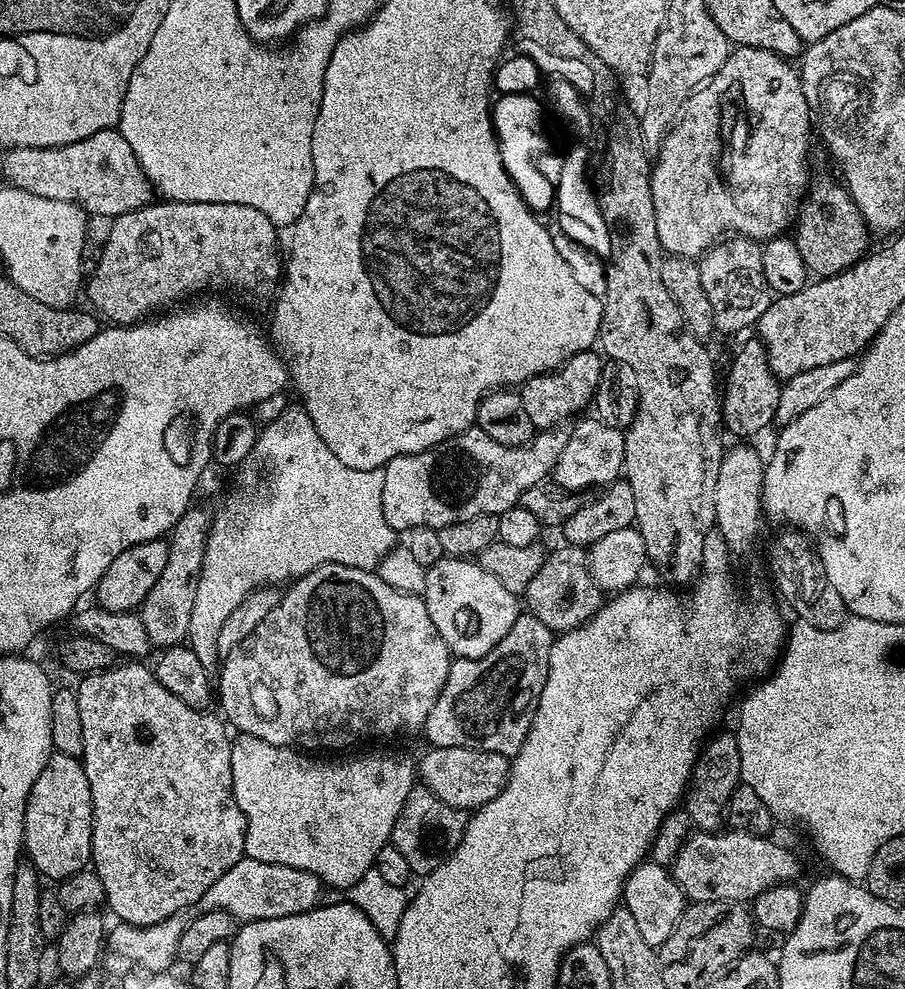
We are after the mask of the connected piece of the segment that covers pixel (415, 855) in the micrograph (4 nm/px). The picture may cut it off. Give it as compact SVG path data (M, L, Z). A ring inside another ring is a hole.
M414 786L410 794L406 794L406 802L402 802L390 842L401 852L402 858L406 858L413 874L423 878L430 875L460 845L468 818L469 813L465 809L446 806L446 802L442 802L442 798L428 788Z

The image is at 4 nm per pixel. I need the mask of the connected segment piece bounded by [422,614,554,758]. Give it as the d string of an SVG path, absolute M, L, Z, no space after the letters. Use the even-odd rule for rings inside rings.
M522 614L490 654L482 658L453 659L446 686L442 686L442 694L438 694L438 702L434 702L434 710L430 710L422 729L422 736L429 740L427 743L434 748L473 748L509 758L517 756L526 742L536 703L546 686L553 639L554 633L538 622L538 618Z

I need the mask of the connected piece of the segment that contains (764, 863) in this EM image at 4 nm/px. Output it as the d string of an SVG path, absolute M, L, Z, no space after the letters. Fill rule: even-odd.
M717 830L714 832L697 831L678 850L676 861L670 865L672 877L684 891L689 901L705 904L706 902L751 902L758 894L770 890L779 884L791 884L799 881L800 864L788 848L775 844L775 839L766 836L755 836L745 832Z

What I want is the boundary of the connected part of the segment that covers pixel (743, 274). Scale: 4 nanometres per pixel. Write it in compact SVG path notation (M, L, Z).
M732 234L713 244L699 257L698 263L710 310L714 310L716 332L744 332L751 324L759 325L762 314L766 314L774 299L762 270L761 245L747 236Z

